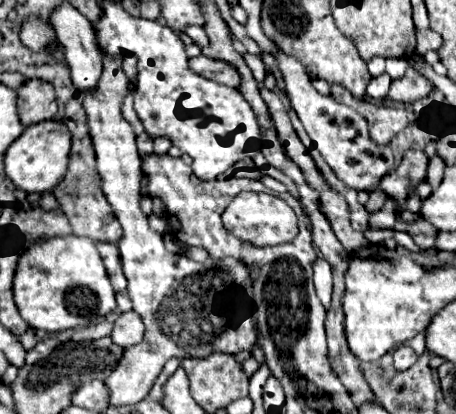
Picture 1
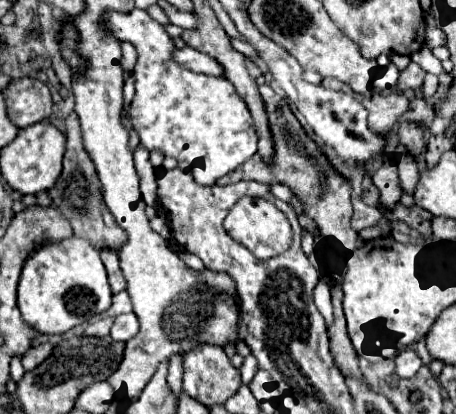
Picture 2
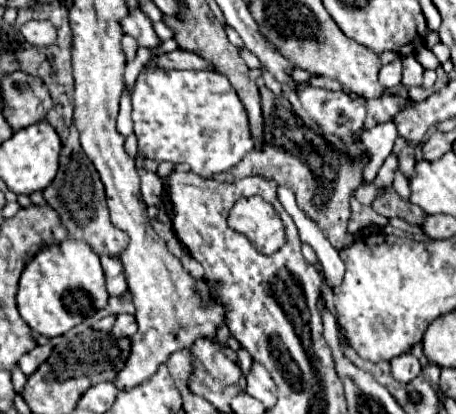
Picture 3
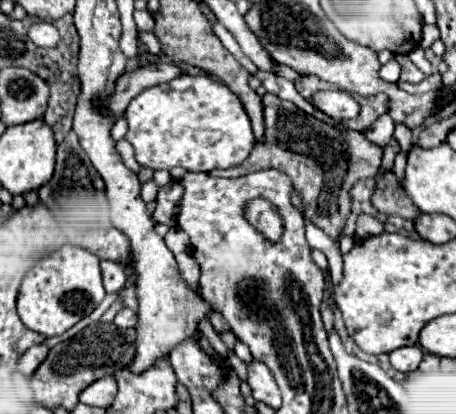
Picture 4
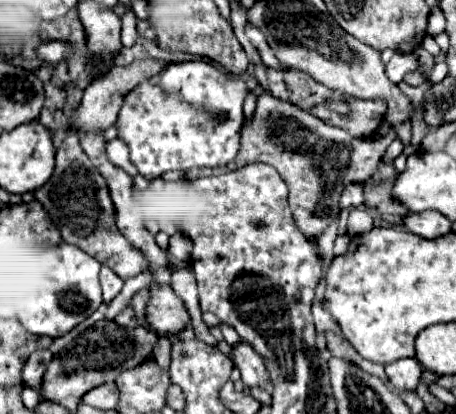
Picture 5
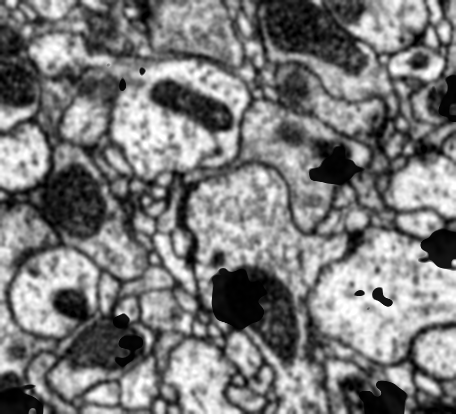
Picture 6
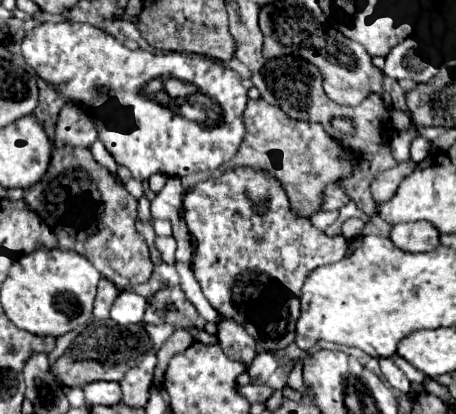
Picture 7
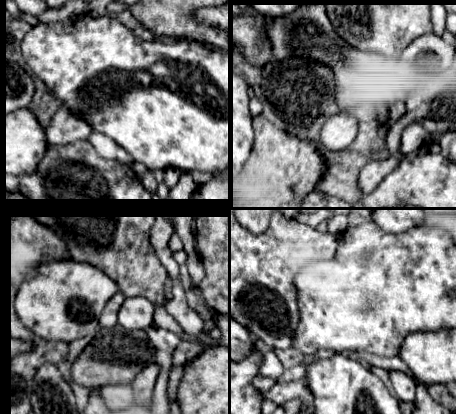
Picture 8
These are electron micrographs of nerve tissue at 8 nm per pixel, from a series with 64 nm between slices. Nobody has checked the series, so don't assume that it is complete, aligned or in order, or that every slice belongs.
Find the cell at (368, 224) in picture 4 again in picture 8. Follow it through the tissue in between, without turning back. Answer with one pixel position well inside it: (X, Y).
(338, 224)

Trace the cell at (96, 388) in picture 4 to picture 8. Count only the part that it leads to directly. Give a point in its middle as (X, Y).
(119, 397)

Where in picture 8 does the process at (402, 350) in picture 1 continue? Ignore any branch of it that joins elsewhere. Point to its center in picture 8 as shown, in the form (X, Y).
(405, 387)

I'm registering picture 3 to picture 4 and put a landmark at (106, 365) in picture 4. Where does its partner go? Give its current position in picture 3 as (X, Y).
(107, 370)

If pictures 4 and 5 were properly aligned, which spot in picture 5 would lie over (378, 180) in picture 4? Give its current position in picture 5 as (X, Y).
(375, 185)

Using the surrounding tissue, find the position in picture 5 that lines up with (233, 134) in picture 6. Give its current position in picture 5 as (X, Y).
(233, 134)

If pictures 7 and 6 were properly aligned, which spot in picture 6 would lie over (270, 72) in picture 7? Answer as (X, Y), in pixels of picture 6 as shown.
(273, 75)

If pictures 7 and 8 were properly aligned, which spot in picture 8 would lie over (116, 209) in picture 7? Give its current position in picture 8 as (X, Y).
(132, 221)

